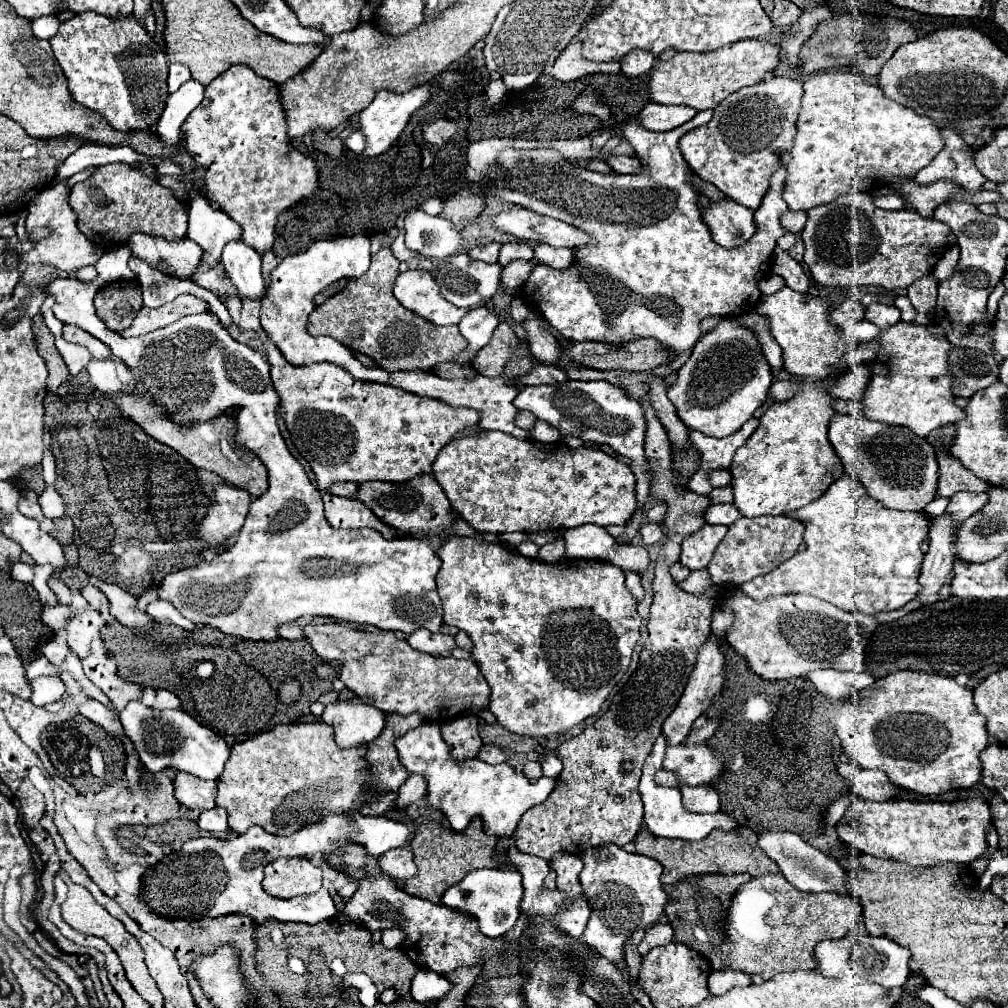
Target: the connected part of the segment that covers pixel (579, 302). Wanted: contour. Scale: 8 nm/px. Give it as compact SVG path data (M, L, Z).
M701 110L693 120L685 122L683 126L677 126L667 132L653 132L641 126L639 120L631 118L627 122L617 124L611 114L603 120L605 128L615 128L619 132L619 138L629 142L631 148L637 152L637 158L641 160L643 172L637 174L608 174L591 172L587 168L578 165L571 168L569 162L557 162L557 164L537 164L543 158L537 154L539 150L513 150L513 162L507 166L495 166L489 170L489 176L477 182L481 190L489 196L497 196L505 202L519 204L523 208L531 208L539 214L555 216L559 220L571 222L585 232L591 232L595 236L595 244L589 244L587 248L575 248L577 258L575 264L567 270L553 270L545 268L543 264L537 264L525 284L521 288L521 298L529 308L535 308L551 328L559 332L559 342L573 340L573 342L585 342L588 339L605 344L627 344L629 340L639 338L655 338L661 342L667 350L671 360L679 354L691 350L701 334L699 322L705 316L739 316L749 312L749 300L751 310L755 310L761 292L757 288L759 280L764 274L771 272L773 248L779 240L779 236L785 234L779 216L787 210L787 204L783 200L783 188L785 188L785 168L781 166L775 176L771 178L769 192L765 194L761 208L757 210L757 226L759 232L753 236L745 246L725 250L723 246L715 244L711 240L709 228L701 218L699 210L699 194L689 182L689 166L681 156L681 150L677 146L679 138L687 134L689 130L709 122L713 116L713 110Z

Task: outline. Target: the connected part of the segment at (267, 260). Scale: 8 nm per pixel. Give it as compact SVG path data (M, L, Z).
M271 250L263 254L263 278L265 278L265 288L269 286L269 282L271 282L269 274L271 274L271 270L273 270L277 264L279 264L279 260L277 260L277 256L275 256Z

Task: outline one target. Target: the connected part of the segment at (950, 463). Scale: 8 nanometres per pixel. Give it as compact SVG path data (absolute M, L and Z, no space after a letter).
M937 442L935 446L939 448L939 452L937 452L937 460L939 460L939 484L937 484L939 488L937 490L939 492L937 492L937 496L951 498L953 494L957 494L961 490L969 490L969 492L989 490L987 482L977 478L971 470L963 468L963 464L959 464L959 460L949 454L949 444Z

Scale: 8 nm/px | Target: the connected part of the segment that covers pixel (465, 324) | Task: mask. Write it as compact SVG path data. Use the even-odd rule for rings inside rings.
M485 306L469 310L463 316L463 320L459 322L459 330L465 336L465 340L469 342L469 346L461 356L455 358L455 362L469 364L471 356L475 356L475 352L479 352L479 348L483 348L491 340L497 324L499 324L499 318L495 314L491 314Z

